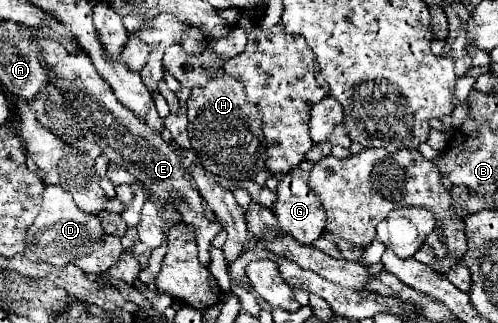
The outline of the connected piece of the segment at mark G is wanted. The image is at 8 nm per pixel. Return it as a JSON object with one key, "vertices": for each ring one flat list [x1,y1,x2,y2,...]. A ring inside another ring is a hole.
{"vertices":[[294,168,288,174,284,174,280,178,278,184,278,200,276,200,276,208,274,214,278,216,280,228,290,234,294,240,298,240,300,244,312,244,316,238,322,236,324,232,324,224,326,224,326,210,322,208,322,202,318,200,318,196,314,196,314,192,310,192,308,188,308,172]]}

